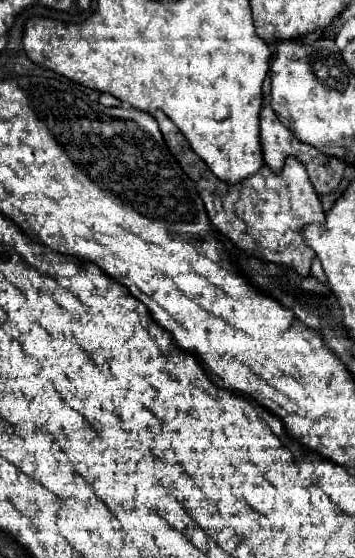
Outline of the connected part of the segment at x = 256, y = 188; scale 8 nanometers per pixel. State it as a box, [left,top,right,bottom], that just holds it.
[155,112,325,278]

